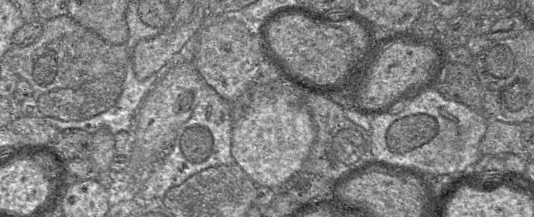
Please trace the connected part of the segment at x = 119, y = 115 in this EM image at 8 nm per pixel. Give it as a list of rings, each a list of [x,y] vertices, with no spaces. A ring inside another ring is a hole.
[[[130,53],[130,61],[126,68],[125,78],[122,84],[122,92],[115,104],[107,111],[83,121],[62,121],[53,117],[41,116],[45,122],[55,127],[59,131],[81,129],[90,134],[94,134],[100,129],[107,129],[114,135],[116,155],[130,156],[132,152],[132,132],[133,126],[135,125],[135,117],[141,107],[142,102],[146,98],[147,92],[151,91],[166,73],[167,67],[162,67],[157,73],[151,75],[149,78],[143,81],[137,80],[133,71]]]

